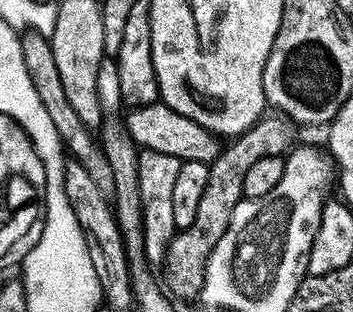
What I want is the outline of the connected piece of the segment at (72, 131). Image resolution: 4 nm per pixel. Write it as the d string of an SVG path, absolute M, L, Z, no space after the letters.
M28 32L20 39L22 44L22 60L26 60L26 72L30 72L30 80L34 80L34 88L41 98L42 104L46 107L46 112L54 119L54 125L58 127L58 136L62 136L65 151L77 162L86 168L86 172L98 184L98 188L103 194L111 195L114 188L113 169L110 168L109 161L103 154L103 148L94 137L93 131L82 124L81 118L74 112L70 105L70 99L66 96L66 91L62 89L62 79L58 76L58 64L54 61L51 41L47 37L35 32Z

